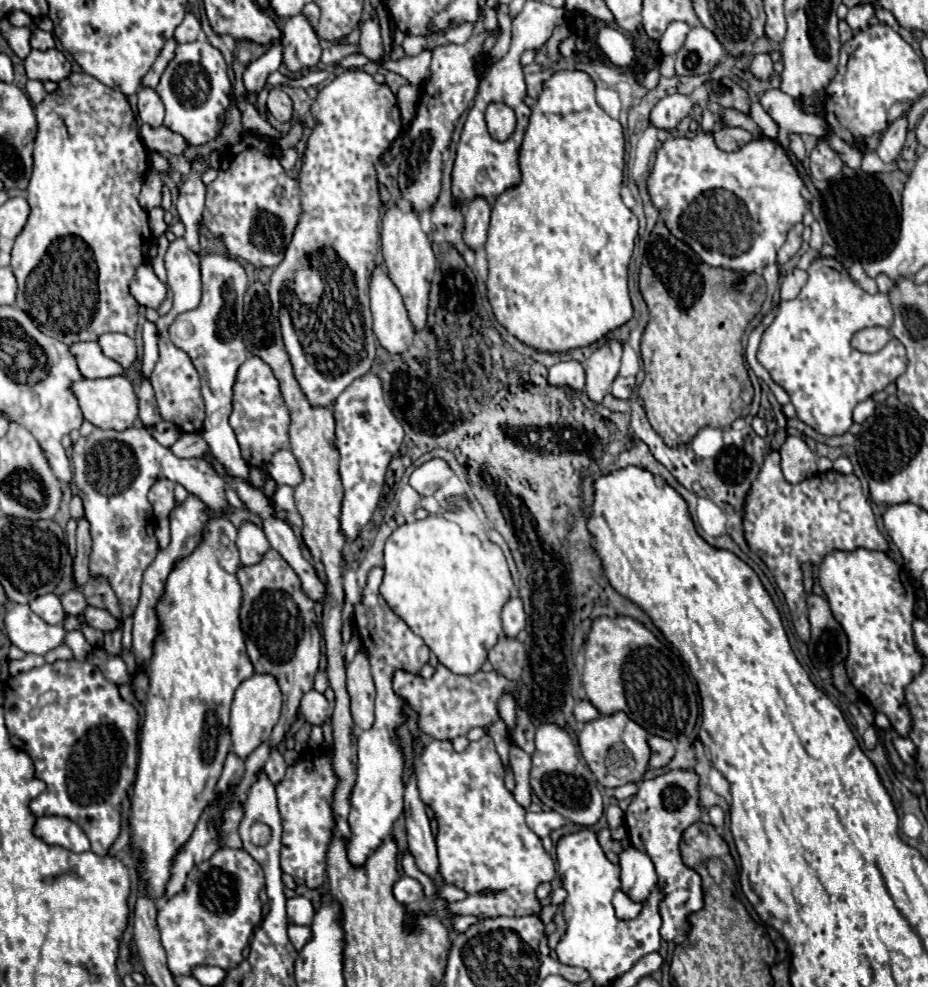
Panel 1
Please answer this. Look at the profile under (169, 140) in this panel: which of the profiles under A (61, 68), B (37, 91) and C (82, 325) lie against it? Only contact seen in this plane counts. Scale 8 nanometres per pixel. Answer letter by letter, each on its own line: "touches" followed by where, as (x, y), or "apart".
A: apart
B: apart
C: touches (141, 140)

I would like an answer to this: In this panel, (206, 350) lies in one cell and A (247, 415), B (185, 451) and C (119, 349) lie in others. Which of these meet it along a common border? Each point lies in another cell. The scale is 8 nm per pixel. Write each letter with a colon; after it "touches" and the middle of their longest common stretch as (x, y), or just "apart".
A: touches (231, 411)
B: touches (205, 441)
C: apart

